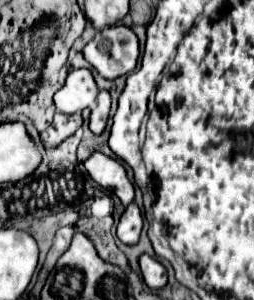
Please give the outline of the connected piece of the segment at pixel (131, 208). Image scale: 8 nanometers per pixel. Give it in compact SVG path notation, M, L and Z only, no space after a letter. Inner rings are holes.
M129 204L119 220L117 226L117 236L123 244L137 244L139 242L139 234L141 234L141 226L143 226L143 218L141 218L141 210L137 204Z

